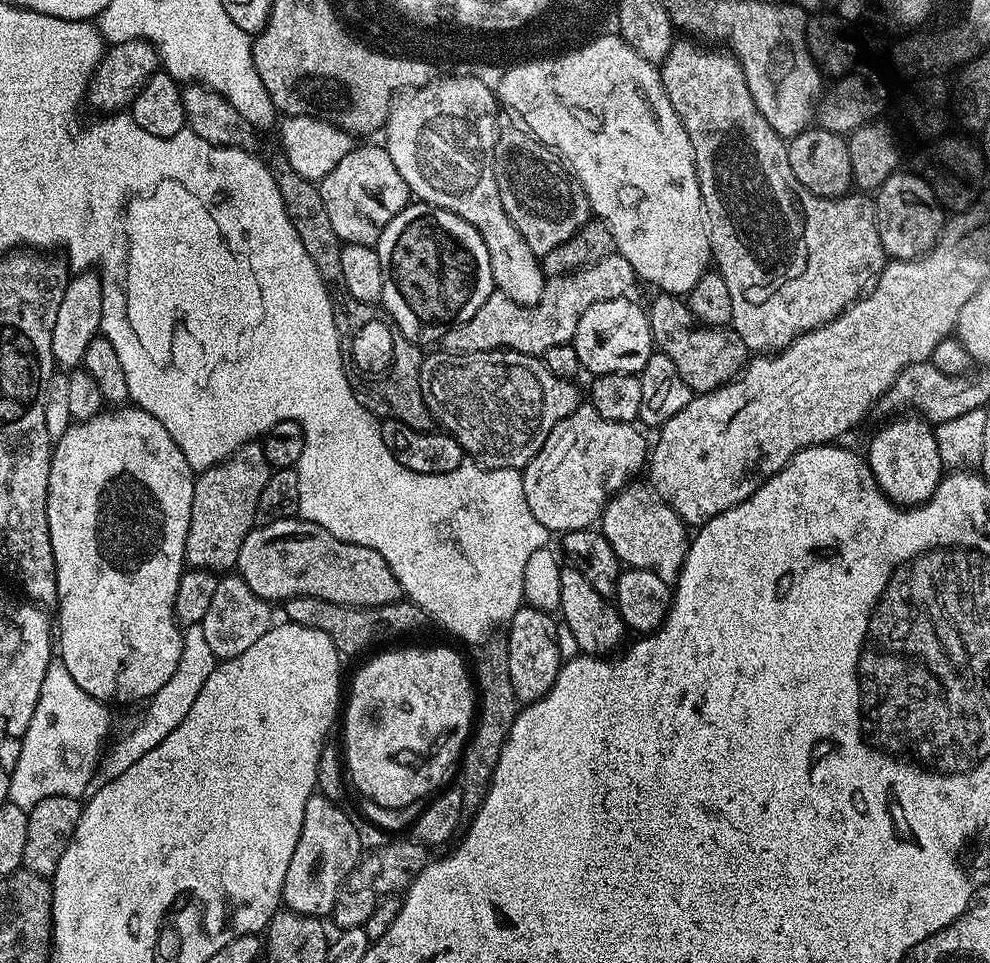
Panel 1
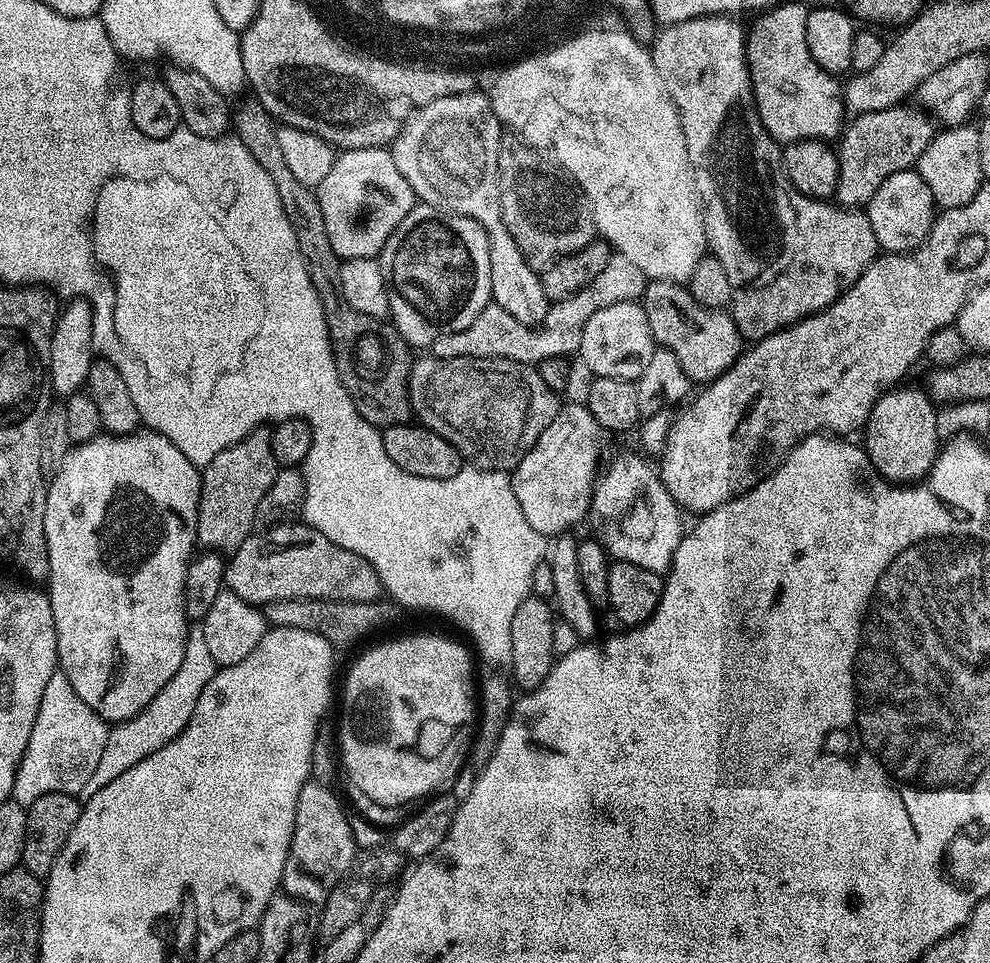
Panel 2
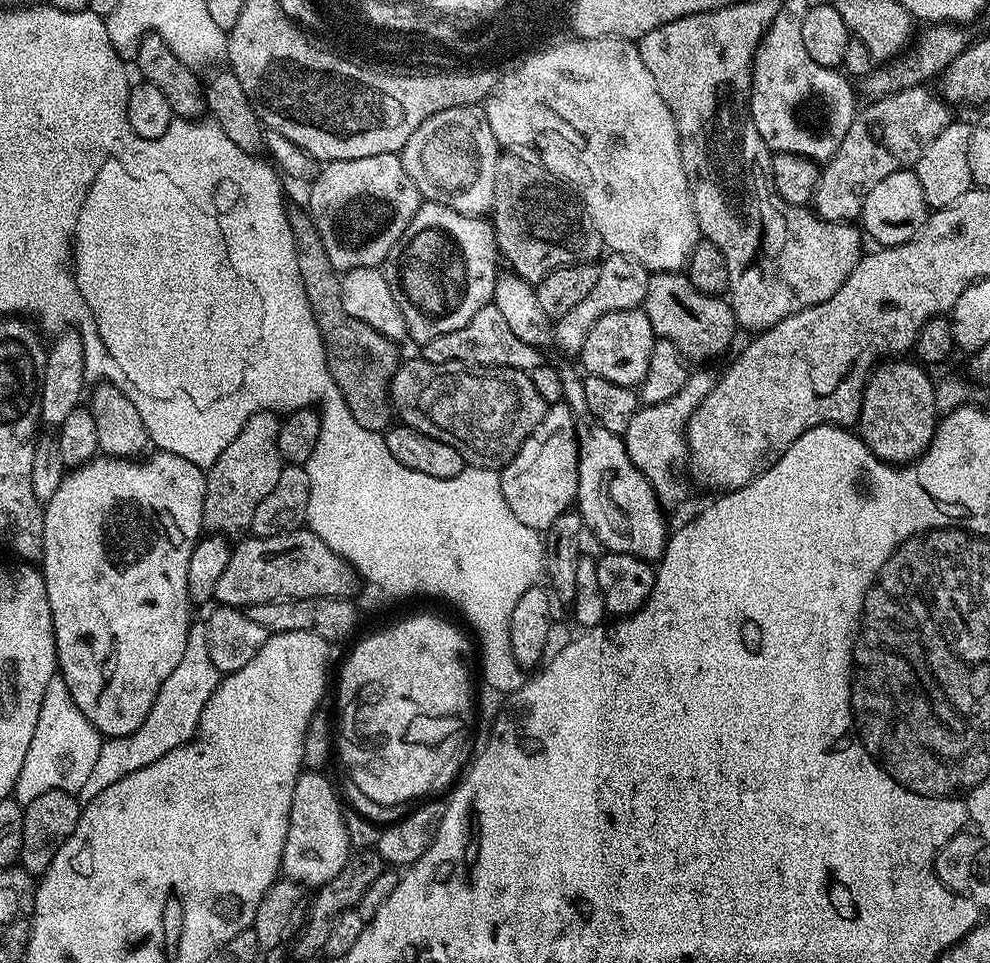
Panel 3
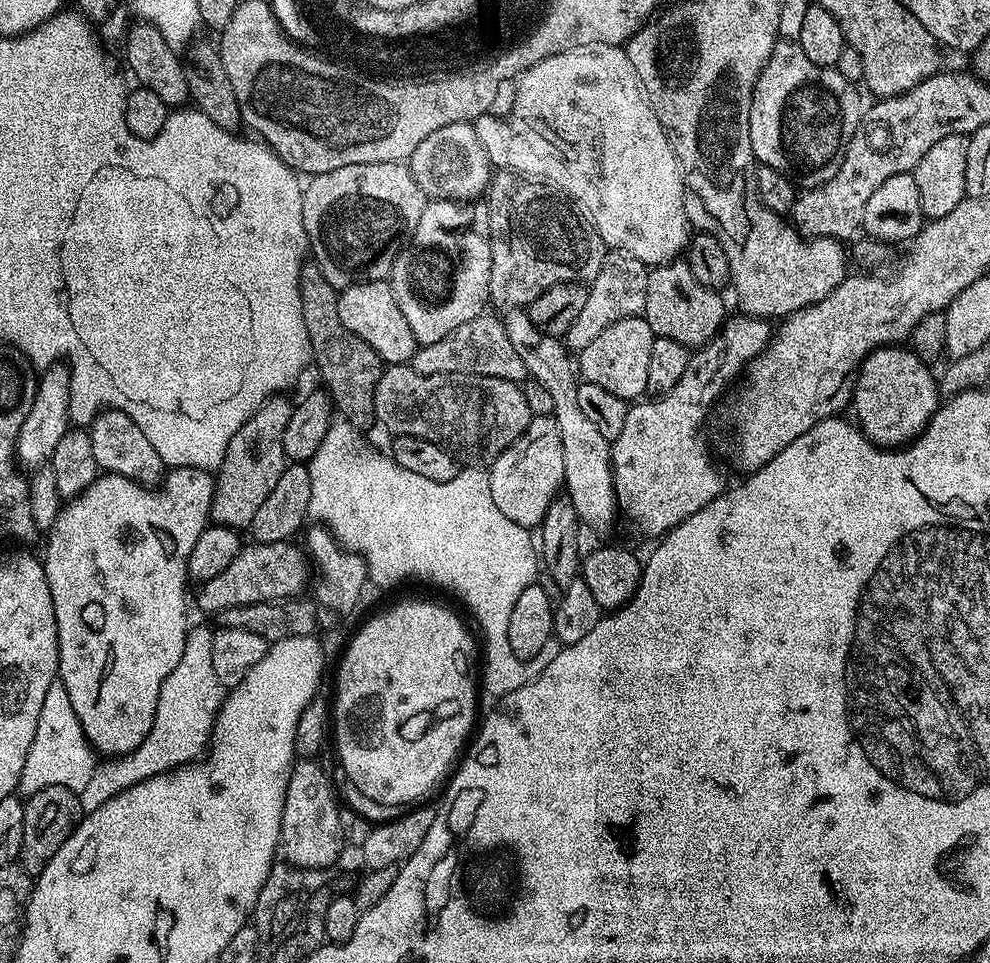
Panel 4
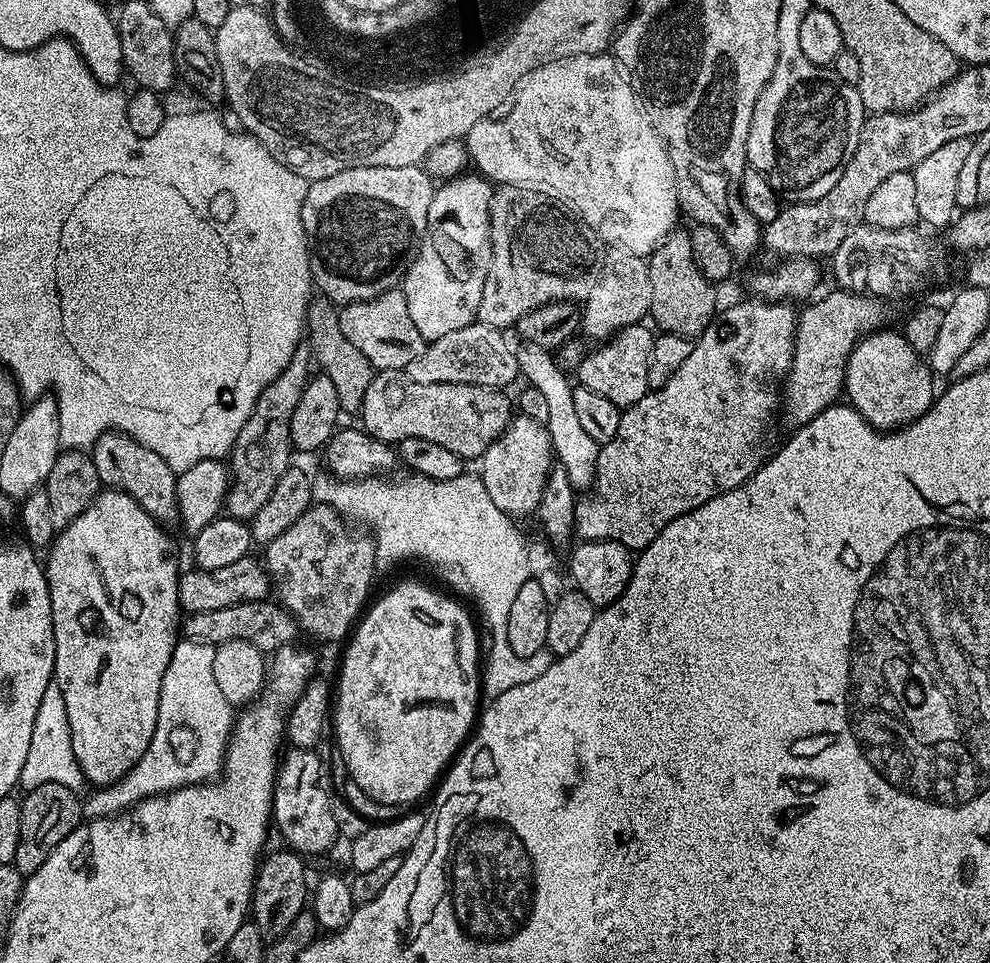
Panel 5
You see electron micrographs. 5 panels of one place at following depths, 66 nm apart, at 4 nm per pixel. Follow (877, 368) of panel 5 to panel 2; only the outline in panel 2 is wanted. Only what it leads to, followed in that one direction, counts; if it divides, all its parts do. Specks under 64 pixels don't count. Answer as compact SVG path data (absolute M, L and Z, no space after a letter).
M897 386L883 392L870 410L862 429L862 447L876 473L894 484L911 486L924 479L942 447L936 425L937 405L923 387Z

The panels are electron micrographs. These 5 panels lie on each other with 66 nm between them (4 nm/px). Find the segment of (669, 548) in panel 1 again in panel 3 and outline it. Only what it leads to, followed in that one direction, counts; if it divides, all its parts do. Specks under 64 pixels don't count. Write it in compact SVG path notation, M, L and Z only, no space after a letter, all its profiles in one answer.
M560 366L558 370L562 379L563 403L576 418L576 511L581 523L587 531L590 530L601 549L649 562L657 561L663 555L668 537L662 506L647 478L630 462L623 437L606 430L590 415L584 381L577 372L570 366Z

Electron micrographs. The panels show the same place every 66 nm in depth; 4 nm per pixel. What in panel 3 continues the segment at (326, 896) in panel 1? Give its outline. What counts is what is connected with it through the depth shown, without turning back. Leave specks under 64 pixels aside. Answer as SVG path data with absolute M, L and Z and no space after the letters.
M304 770L296 779L294 798L290 802L286 846L280 863L287 879L312 890L330 882L330 878L341 872L350 859L348 835L342 823L342 800L337 785L333 781L331 784L324 775L320 770Z

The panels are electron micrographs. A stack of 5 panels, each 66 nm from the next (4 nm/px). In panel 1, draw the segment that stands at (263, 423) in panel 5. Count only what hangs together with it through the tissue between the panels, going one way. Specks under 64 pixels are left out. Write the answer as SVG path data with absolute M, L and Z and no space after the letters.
M263 443L243 444L221 464L208 468L196 476L194 506L190 510L190 530L184 547L185 561L191 567L205 568L208 572L227 573L235 569L238 550L246 534L250 534L258 517L256 507L266 482L274 469L266 462Z

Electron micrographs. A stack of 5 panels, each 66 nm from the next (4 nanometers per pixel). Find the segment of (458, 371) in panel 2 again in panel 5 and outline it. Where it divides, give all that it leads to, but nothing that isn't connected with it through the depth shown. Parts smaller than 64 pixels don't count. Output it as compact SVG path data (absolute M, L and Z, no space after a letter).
M385 368L373 375L370 390L362 398L358 419L363 431L375 440L399 442L406 438L427 438L472 462L483 456L511 424L514 404L508 401L508 394L477 384L423 384L410 380L407 371Z

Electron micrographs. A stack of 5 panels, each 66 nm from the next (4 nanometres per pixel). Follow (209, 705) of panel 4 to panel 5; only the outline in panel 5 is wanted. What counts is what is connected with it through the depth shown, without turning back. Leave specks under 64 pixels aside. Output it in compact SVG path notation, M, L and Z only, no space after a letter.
M198 640L179 641L162 678L164 691L164 752L168 752L168 780L164 788L172 792L187 784L212 782L221 775L228 739L232 737L234 706L226 702L218 682L214 682L215 647Z

